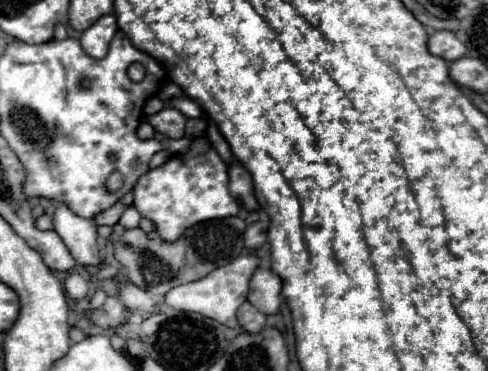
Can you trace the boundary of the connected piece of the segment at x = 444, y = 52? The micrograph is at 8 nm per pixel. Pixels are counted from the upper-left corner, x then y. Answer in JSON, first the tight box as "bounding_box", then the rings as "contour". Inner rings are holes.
{"bounding_box":[428,31,466,61],"contour":[[[436,31],[428,39],[428,49],[432,55],[438,55],[446,61],[456,61],[466,55],[466,45],[458,41],[450,31]]]}

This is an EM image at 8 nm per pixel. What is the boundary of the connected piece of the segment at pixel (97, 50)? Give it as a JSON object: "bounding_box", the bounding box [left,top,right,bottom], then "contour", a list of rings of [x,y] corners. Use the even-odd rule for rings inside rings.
{"bounding_box":[80,15,116,59],"contour":[[[104,15],[100,17],[90,29],[86,29],[80,37],[80,45],[86,55],[94,59],[102,59],[108,53],[108,45],[116,33],[116,17],[114,15]]]}

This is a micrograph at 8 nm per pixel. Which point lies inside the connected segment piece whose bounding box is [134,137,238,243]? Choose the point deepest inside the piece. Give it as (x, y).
(179, 194)

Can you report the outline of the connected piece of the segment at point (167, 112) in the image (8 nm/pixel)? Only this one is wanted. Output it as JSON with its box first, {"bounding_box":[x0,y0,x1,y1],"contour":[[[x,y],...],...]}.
{"bounding_box":[148,107,186,139],"contour":[[[164,107],[162,111],[150,115],[148,121],[150,121],[150,125],[152,125],[156,131],[164,133],[164,135],[170,137],[170,139],[180,139],[180,137],[184,137],[186,117],[184,117],[178,109],[174,109],[174,107]]]}

